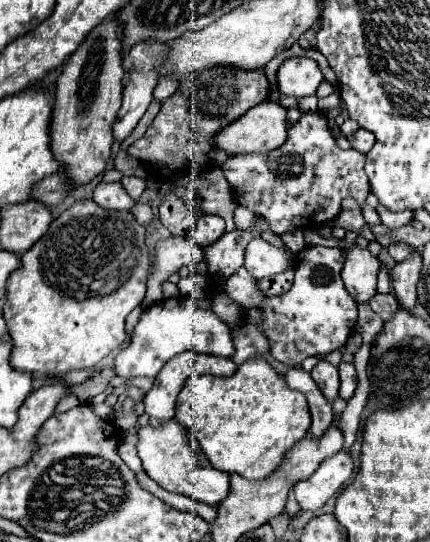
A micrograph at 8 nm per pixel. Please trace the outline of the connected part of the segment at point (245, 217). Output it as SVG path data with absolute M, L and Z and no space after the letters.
M239 204L239 206L235 208L235 224L237 224L239 230L249 228L249 226L253 224L253 220L255 220L255 214L249 212L249 208L245 208L243 204Z

